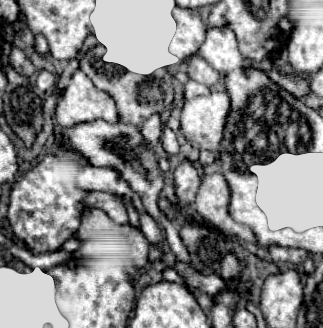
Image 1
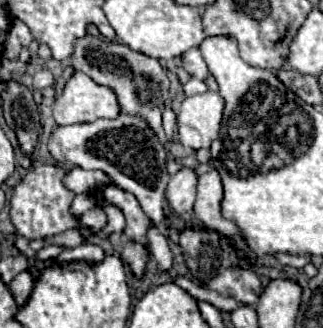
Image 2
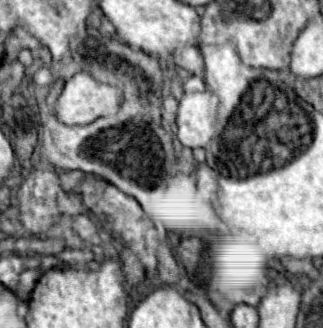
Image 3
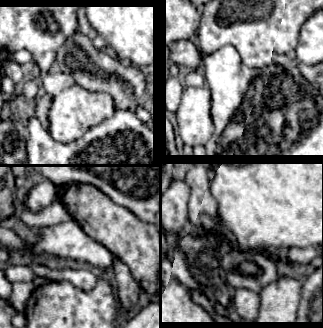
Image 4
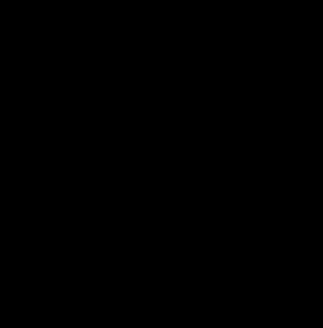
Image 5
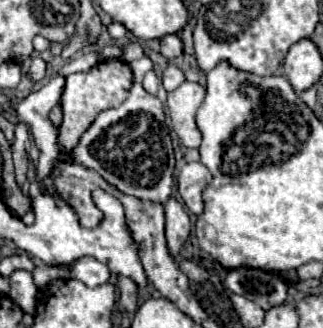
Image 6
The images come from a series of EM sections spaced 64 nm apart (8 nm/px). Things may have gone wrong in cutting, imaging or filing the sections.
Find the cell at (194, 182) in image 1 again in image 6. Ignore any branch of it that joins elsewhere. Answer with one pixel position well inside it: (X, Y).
(177, 221)

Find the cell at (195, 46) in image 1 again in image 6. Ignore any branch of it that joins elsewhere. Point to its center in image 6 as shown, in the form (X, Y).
(149, 8)

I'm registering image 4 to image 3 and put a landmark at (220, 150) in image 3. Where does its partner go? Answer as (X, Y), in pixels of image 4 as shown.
(221, 148)

